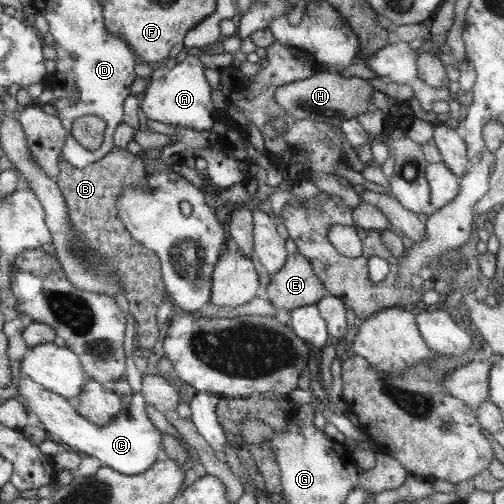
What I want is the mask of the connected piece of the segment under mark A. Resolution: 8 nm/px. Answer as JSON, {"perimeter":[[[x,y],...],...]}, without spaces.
{"perimeter":[[[186,55],[182,62],[169,70],[162,65],[158,66],[146,79],[145,90],[140,95],[141,116],[165,125],[187,127],[196,131],[207,130],[212,127],[211,114],[215,110],[210,98],[211,91],[198,58]]]}

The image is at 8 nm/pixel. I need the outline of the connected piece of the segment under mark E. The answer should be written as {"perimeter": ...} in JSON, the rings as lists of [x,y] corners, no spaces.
{"perimeter":[[[297,252],[288,255],[280,271],[270,275],[265,296],[275,310],[292,311],[300,306],[315,305],[329,294],[310,262]]]}

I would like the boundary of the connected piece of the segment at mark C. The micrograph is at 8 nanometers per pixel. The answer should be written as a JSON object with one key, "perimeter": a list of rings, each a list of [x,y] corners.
{"perimeter":[[[18,374],[15,382],[19,396],[25,400],[25,407],[37,416],[43,424],[44,430],[49,432],[52,439],[61,447],[70,449],[80,455],[87,455],[97,460],[119,474],[138,475],[145,473],[161,457],[162,437],[149,422],[145,414],[144,400],[140,393],[132,395],[132,401],[117,413],[117,416],[108,422],[107,426],[97,426],[88,419],[84,419],[74,410],[71,402],[62,395],[45,390],[39,383],[33,382],[25,375]]]}

